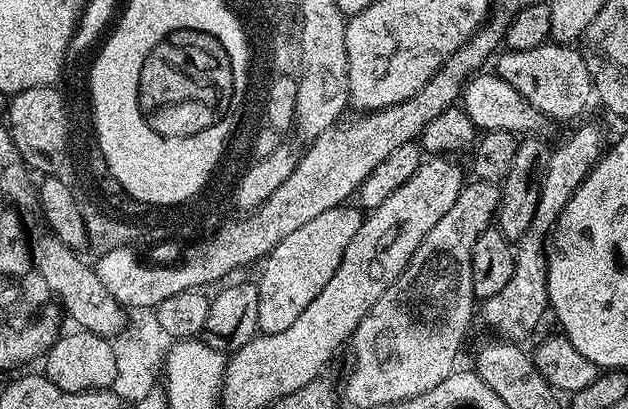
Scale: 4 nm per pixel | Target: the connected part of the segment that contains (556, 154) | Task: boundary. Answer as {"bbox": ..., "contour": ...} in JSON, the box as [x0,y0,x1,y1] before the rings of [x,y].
{"bbox":[479,124,607,342],"contour":[[[581,124],[574,132],[569,132],[557,145],[552,145],[540,175],[539,206],[535,206],[535,218],[531,218],[528,230],[516,241],[513,249],[513,269],[511,279],[499,294],[487,298],[480,305],[479,316],[485,319],[487,327],[500,339],[514,342],[524,341],[528,332],[533,332],[541,324],[549,308],[547,294],[547,241],[553,227],[561,216],[563,206],[575,194],[589,171],[597,165],[607,148],[605,132],[597,124]]]}

